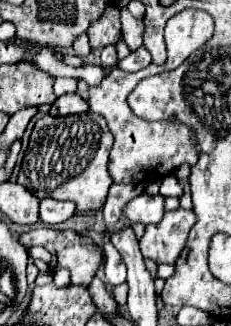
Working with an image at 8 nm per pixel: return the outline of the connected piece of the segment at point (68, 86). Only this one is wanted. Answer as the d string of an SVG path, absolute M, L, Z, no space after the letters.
M56 77L54 83L54 91L56 95L64 95L64 93L74 93L78 89L78 79L68 79L68 77Z

